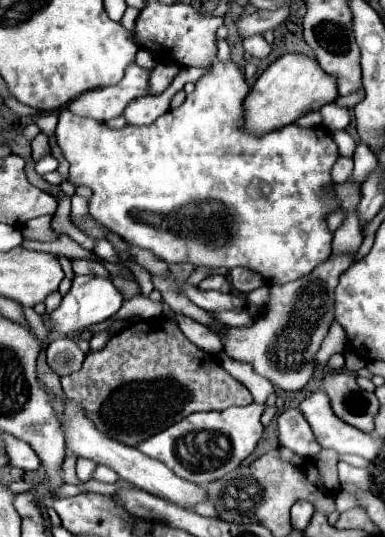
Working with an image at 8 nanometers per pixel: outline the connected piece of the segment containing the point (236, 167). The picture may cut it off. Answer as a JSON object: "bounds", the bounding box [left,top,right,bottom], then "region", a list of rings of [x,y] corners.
{"bounds":[55,61,339,283],"region":[[[217,61],[195,83],[195,91],[187,95],[185,103],[179,109],[167,111],[151,125],[143,125],[143,127],[127,125],[123,129],[111,129],[103,121],[79,117],[79,115],[71,113],[69,109],[63,109],[59,113],[59,125],[57,125],[55,137],[57,137],[57,143],[59,143],[65,159],[69,161],[68,181],[75,187],[91,187],[93,197],[89,201],[89,213],[101,225],[105,225],[109,231],[119,235],[123,241],[153,251],[157,257],[161,257],[167,263],[191,263],[195,267],[203,265],[203,267],[225,267],[225,269],[247,267],[247,269],[261,273],[265,277],[265,281],[275,281],[275,283],[285,283],[285,281],[293,281],[297,277],[303,277],[305,273],[311,273],[313,267],[319,265],[321,261],[325,261],[331,253],[333,235],[329,233],[325,219],[331,211],[335,211],[335,203],[329,195],[329,183],[331,183],[329,171],[331,171],[333,163],[337,161],[339,151],[337,151],[337,145],[335,145],[329,129],[325,129],[325,127],[303,129],[303,127],[293,123],[293,125],[287,125],[283,129],[271,131],[269,135],[263,135],[263,137],[245,135],[243,131],[239,131],[239,125],[241,125],[241,117],[243,117],[241,105],[243,105],[243,99],[247,93],[249,93],[249,85],[245,83],[245,77],[243,77],[241,69],[237,67],[237,63]]]}

